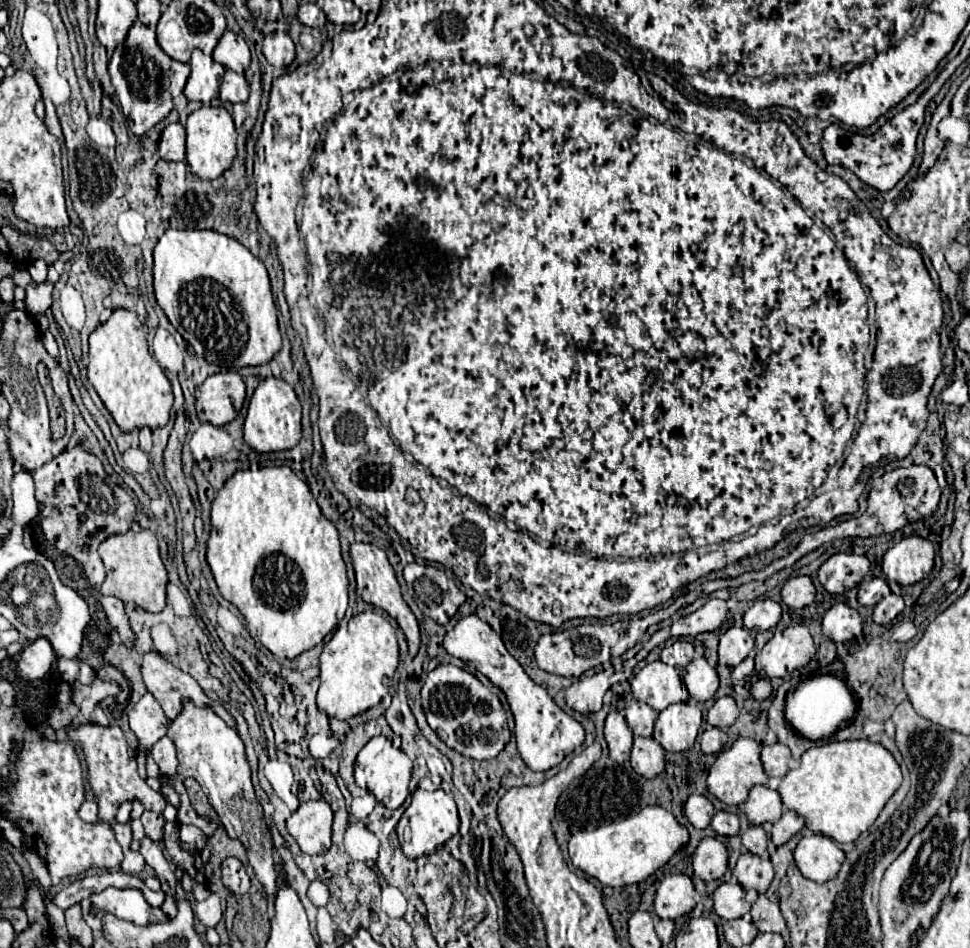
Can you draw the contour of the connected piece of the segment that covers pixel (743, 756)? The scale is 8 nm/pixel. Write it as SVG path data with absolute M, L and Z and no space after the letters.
M747 737L737 739L711 765L709 775L707 775L707 789L709 789L709 793L715 795L719 801L723 801L727 805L741 805L747 799L751 787L767 785L767 775L765 775L763 765L761 765L759 751L761 751L761 747L753 739L747 739Z

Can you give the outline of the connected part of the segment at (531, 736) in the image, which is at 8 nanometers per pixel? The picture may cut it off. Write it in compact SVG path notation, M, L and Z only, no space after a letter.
M467 615L459 619L457 625L445 633L443 647L449 655L465 663L471 663L505 693L515 717L517 751L529 769L547 771L559 765L565 759L565 755L573 753L573 749L585 741L583 727L571 715L559 709L543 687L529 679L529 675L523 671L517 659L505 649L501 637L491 629L489 623L481 621L477 615Z

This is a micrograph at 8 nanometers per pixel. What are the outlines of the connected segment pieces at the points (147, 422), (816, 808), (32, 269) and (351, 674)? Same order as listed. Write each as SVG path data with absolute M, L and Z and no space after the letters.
M113 309L111 317L89 335L89 383L111 411L121 431L163 427L173 407L173 389L147 349L147 327L131 309Z
M867 739L831 741L803 753L799 767L783 777L779 795L783 805L797 811L813 833L827 835L837 843L851 843L873 825L899 785L901 769L893 755L879 743Z
M35 261L29 265L29 273L31 273L31 279L35 283L43 283L45 277L47 277L47 263L45 261Z
M363 611L355 617L349 619L349 623L345 627L339 627L331 641L325 645L323 653L321 653L321 675L319 675L319 693L317 693L317 707L327 713L329 717L335 719L349 719L355 717L359 713L365 713L367 709L375 707L387 693L389 693L389 685L393 679L393 673L397 669L399 663L399 647L397 647L397 637L393 627L389 625L389 621L375 611Z

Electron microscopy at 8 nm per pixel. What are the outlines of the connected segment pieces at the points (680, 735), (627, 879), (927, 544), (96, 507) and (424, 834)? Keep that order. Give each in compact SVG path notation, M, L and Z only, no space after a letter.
M687 701L687 703L675 703L663 709L655 721L655 733L659 733L659 743L665 751L685 751L695 743L697 731L701 727L701 709L697 703Z
M645 807L637 815L623 821L601 825L593 831L579 831L569 839L569 857L573 867L589 877L595 877L607 887L625 887L645 881L659 867L663 867L683 845L689 833L677 823L673 813L663 807Z
M905 537L895 547L891 547L883 557L883 573L887 581L899 585L913 585L929 577L933 571L935 549L931 541L923 537Z
M85 447L61 451L49 463L33 471L35 499L41 505L41 531L45 539L59 551L71 555L81 563L91 585L101 585L105 579L105 567L97 557L97 545L109 537L109 533L123 533L135 519L133 497L111 481L101 461Z
M417 789L411 797L411 805L405 809L403 817L397 823L397 837L401 849L409 859L417 859L421 855L435 852L459 831L459 815L453 797L449 797L443 789L423 791Z

